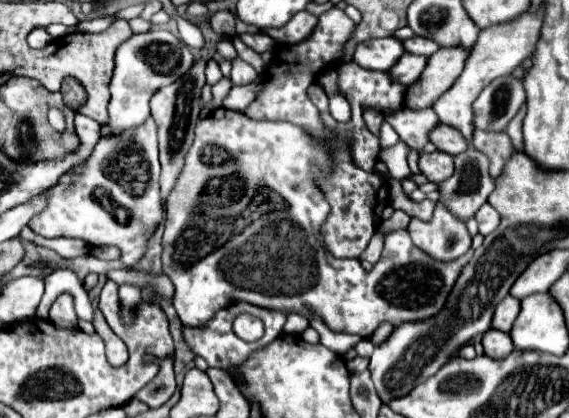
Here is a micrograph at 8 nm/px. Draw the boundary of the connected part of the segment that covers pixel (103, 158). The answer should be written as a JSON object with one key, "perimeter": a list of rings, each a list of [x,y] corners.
{"perimeter":[[[149,118],[145,124],[141,124],[141,128],[121,132],[121,136],[115,138],[101,138],[89,162],[75,168],[75,176],[63,176],[51,190],[49,208],[33,216],[29,228],[45,238],[81,238],[89,246],[115,244],[123,252],[121,262],[127,268],[133,268],[145,256],[147,242],[163,216],[165,210],[159,188],[157,128],[153,118]]]}

